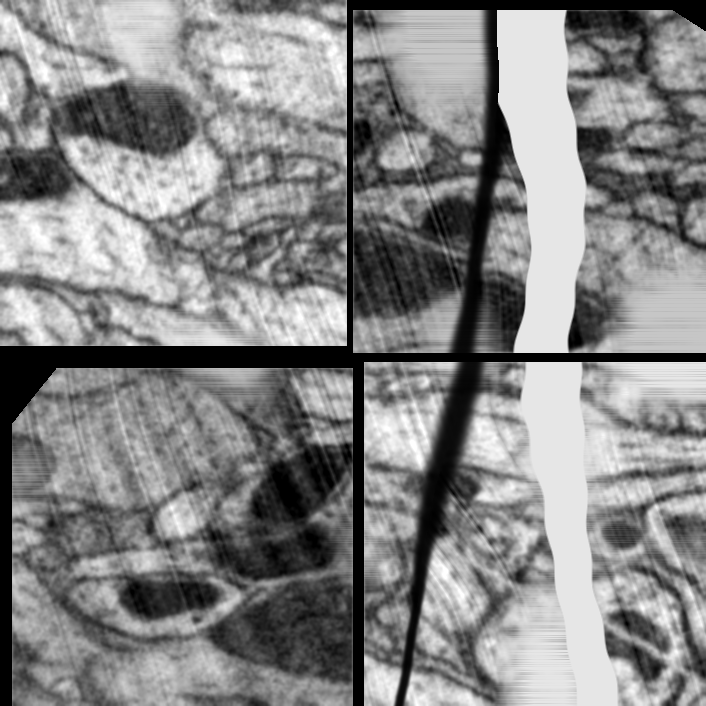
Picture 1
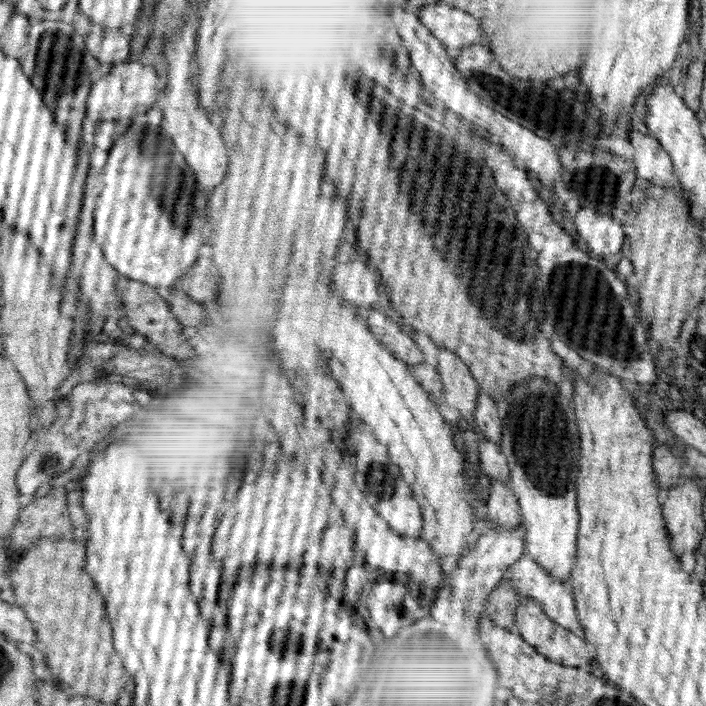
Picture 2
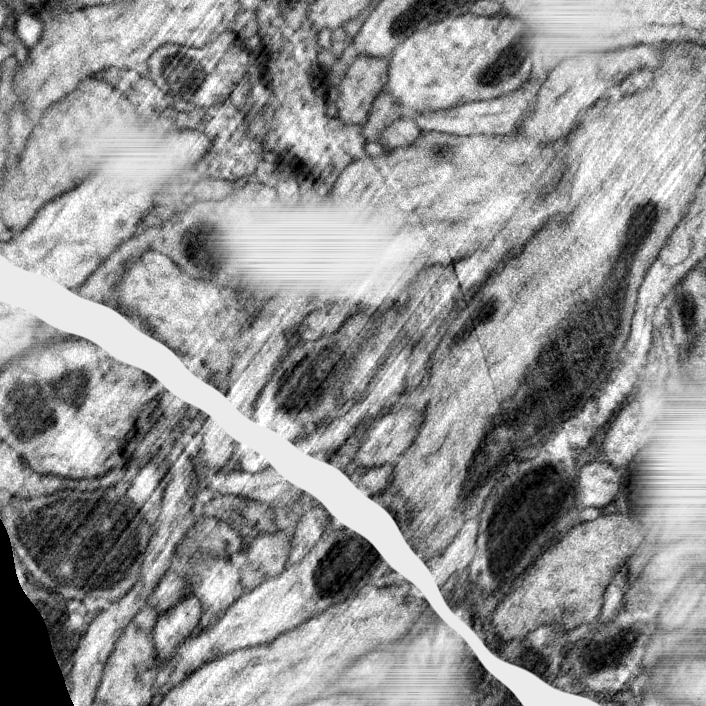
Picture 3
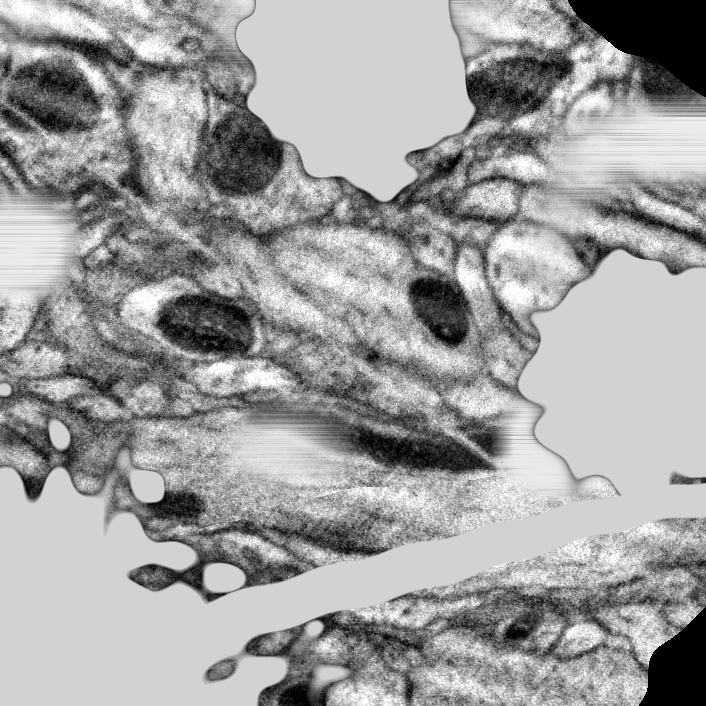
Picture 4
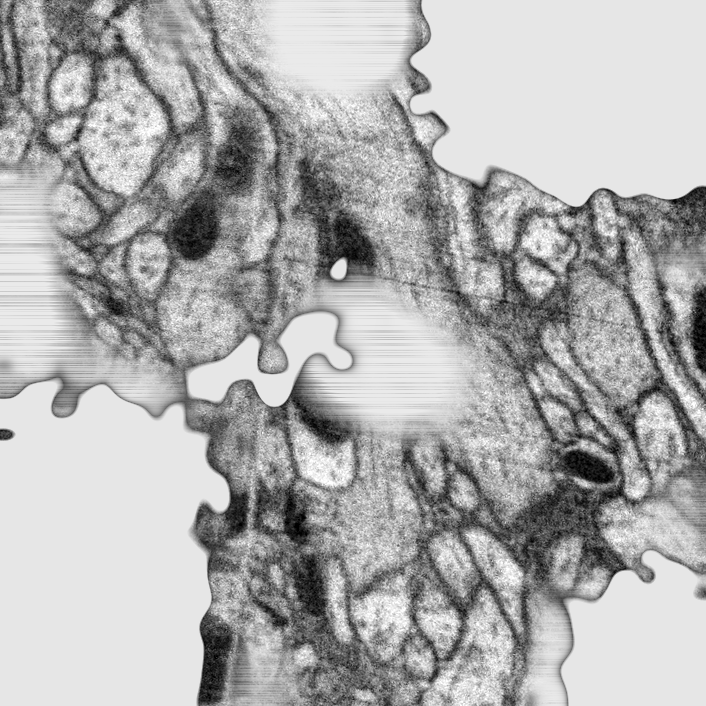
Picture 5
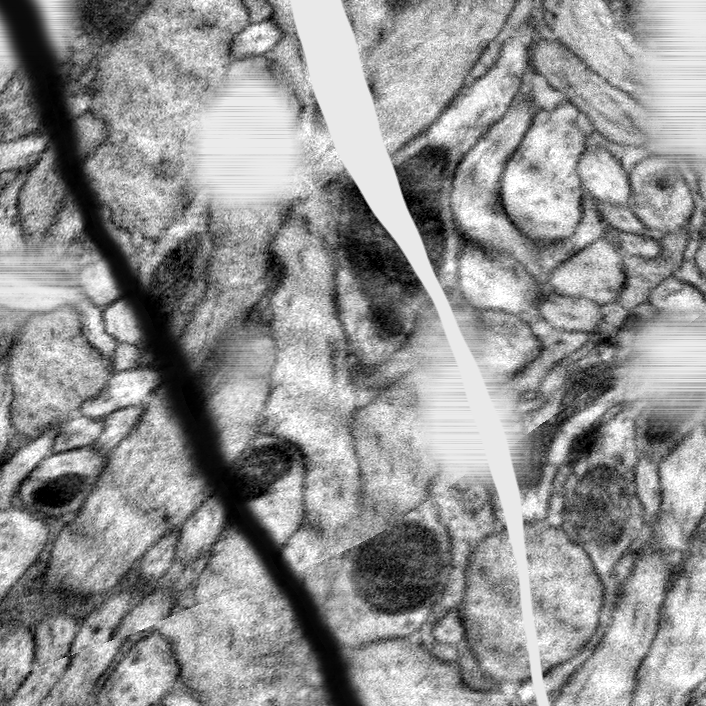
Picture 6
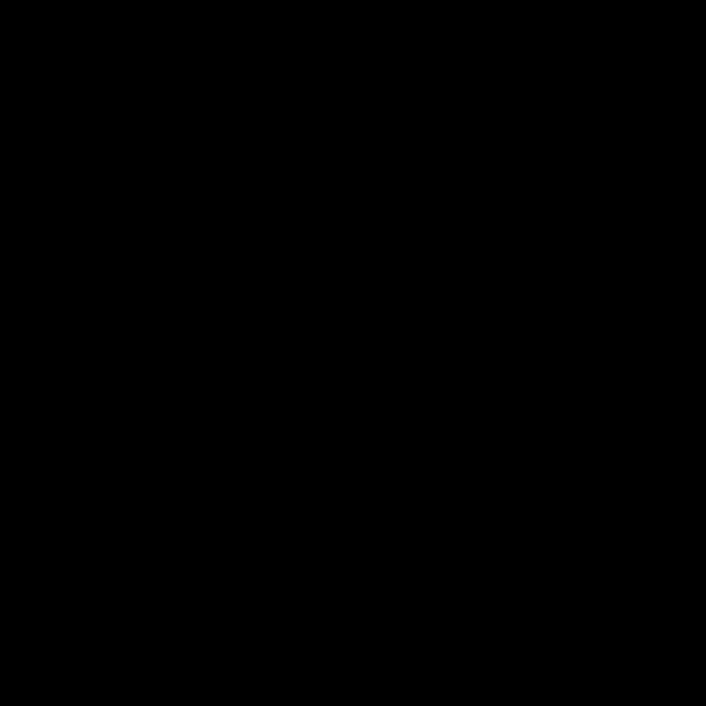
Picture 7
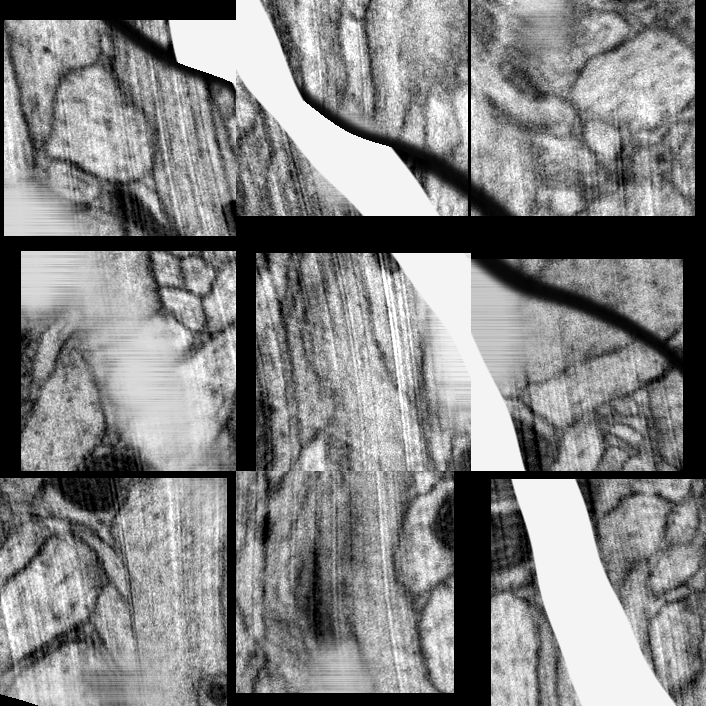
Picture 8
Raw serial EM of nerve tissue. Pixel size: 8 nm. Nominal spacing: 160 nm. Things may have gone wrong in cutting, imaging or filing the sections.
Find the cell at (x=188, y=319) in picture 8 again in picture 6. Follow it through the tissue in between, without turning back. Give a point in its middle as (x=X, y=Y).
(x=127, y=387)

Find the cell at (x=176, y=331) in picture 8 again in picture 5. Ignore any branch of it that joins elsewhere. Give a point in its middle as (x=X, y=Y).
(x=539, y=283)

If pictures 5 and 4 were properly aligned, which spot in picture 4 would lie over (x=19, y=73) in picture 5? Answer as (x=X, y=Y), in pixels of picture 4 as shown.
(x=650, y=212)

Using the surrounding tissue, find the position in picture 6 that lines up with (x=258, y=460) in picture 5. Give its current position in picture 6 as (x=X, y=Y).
(x=328, y=534)

